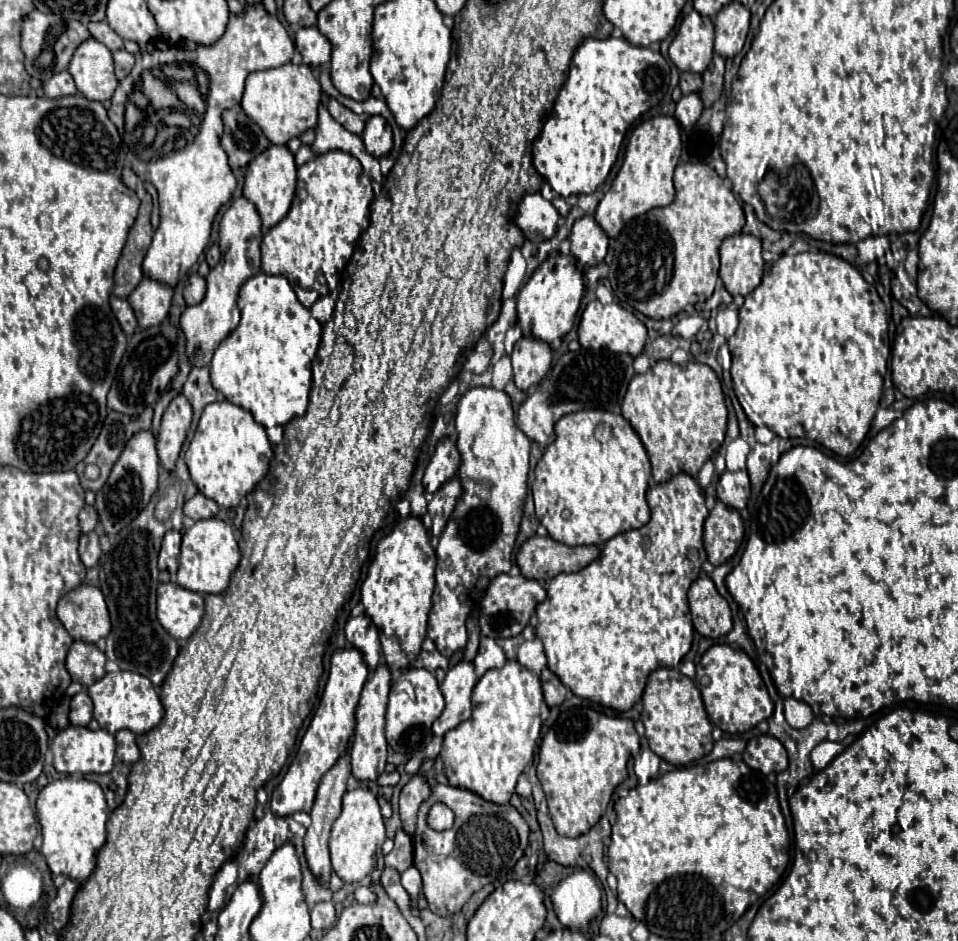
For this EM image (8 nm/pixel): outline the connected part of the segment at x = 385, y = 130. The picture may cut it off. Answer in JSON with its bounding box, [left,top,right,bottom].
[363,115,393,157]

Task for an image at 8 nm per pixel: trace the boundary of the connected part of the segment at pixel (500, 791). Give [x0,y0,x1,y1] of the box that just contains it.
[441,661,543,803]

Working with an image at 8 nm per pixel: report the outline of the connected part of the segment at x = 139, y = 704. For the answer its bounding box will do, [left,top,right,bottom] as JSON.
[87,671,163,735]

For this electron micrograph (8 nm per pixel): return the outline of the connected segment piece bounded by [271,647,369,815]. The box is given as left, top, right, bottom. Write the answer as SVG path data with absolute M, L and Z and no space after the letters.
M351 647L335 651L321 703L311 719L307 733L301 739L297 759L293 759L283 781L277 785L277 791L273 791L271 797L273 815L293 815L295 811L311 811L321 777L345 755L347 743L355 729L355 707L359 703L359 695L367 679L367 673L369 669L363 663L363 655L359 649Z

